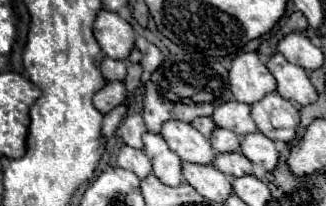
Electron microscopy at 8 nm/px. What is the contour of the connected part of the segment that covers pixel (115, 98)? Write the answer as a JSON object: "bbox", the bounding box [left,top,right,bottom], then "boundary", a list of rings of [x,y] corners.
{"bbox":[93,82,129,114],"boundary":[[[109,82],[105,84],[105,88],[101,88],[95,96],[93,96],[93,104],[97,106],[99,112],[107,114],[111,112],[115,106],[119,106],[121,102],[125,102],[129,98],[129,92],[125,88],[125,84],[121,82]]]}

